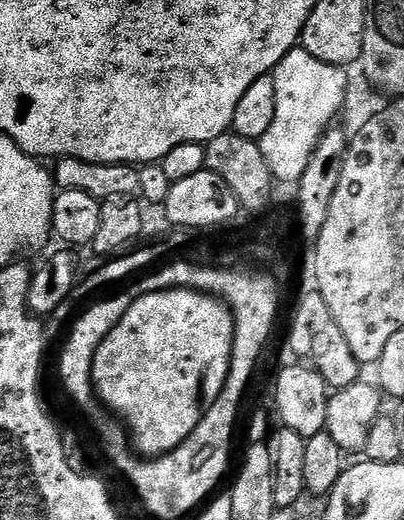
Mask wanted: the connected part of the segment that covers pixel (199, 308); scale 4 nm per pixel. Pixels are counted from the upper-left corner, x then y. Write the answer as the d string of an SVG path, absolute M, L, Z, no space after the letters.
M160 289L157 293L146 293L143 297L135 297L132 300L129 311L125 311L125 315L117 323L117 327L113 327L113 331L109 331L109 335L99 344L99 349L95 353L94 359L91 360L90 377L94 396L102 404L104 401L116 413L112 414L116 418L121 419L125 429L128 429L132 433L129 441L136 454L142 455L147 459L161 457L164 453L174 451L193 432L197 427L197 423L203 418L205 403L210 403L217 399L217 395L227 378L228 365L231 362L231 344L233 343L234 334L235 319L231 316L231 310L227 308L226 304L220 298L214 295L198 293L196 289Z

